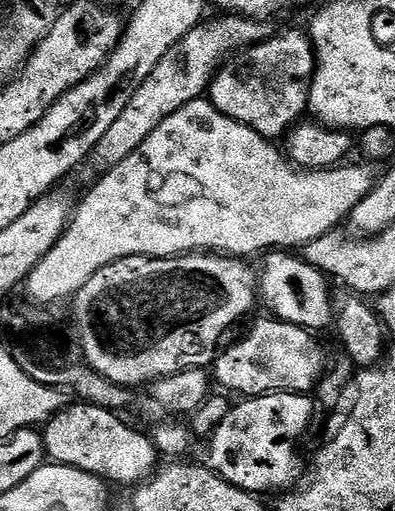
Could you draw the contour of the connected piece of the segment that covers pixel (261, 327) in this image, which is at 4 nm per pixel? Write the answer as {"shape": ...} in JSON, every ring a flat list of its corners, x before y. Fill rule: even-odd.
{"shape":[[266,318,259,320,247,336,243,336,232,348,218,353,213,365,213,380,228,393,240,392,243,398,267,396,270,392,302,392,311,394,325,375,323,348,316,337,301,326,286,324,283,320]]}

